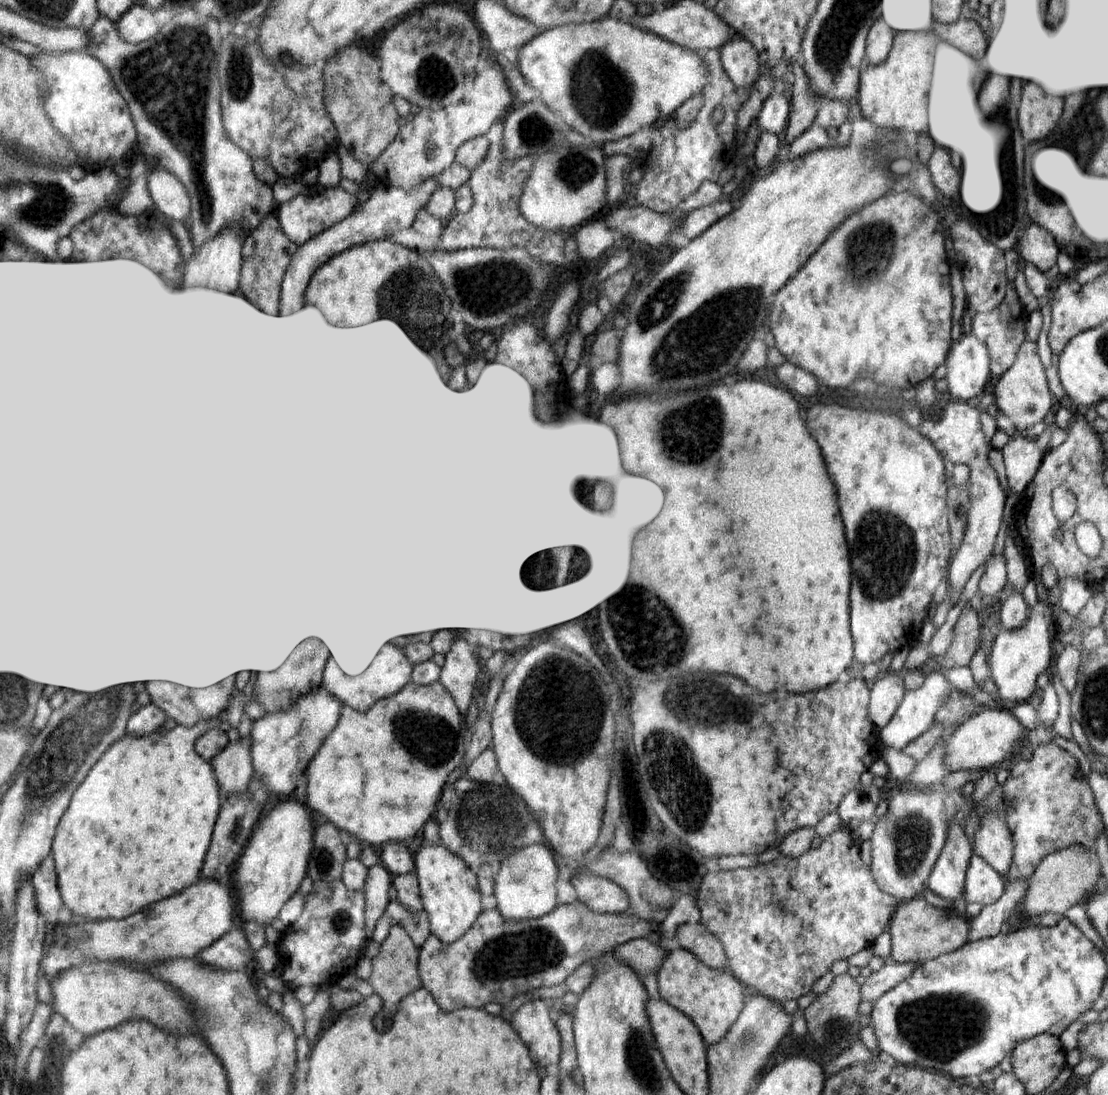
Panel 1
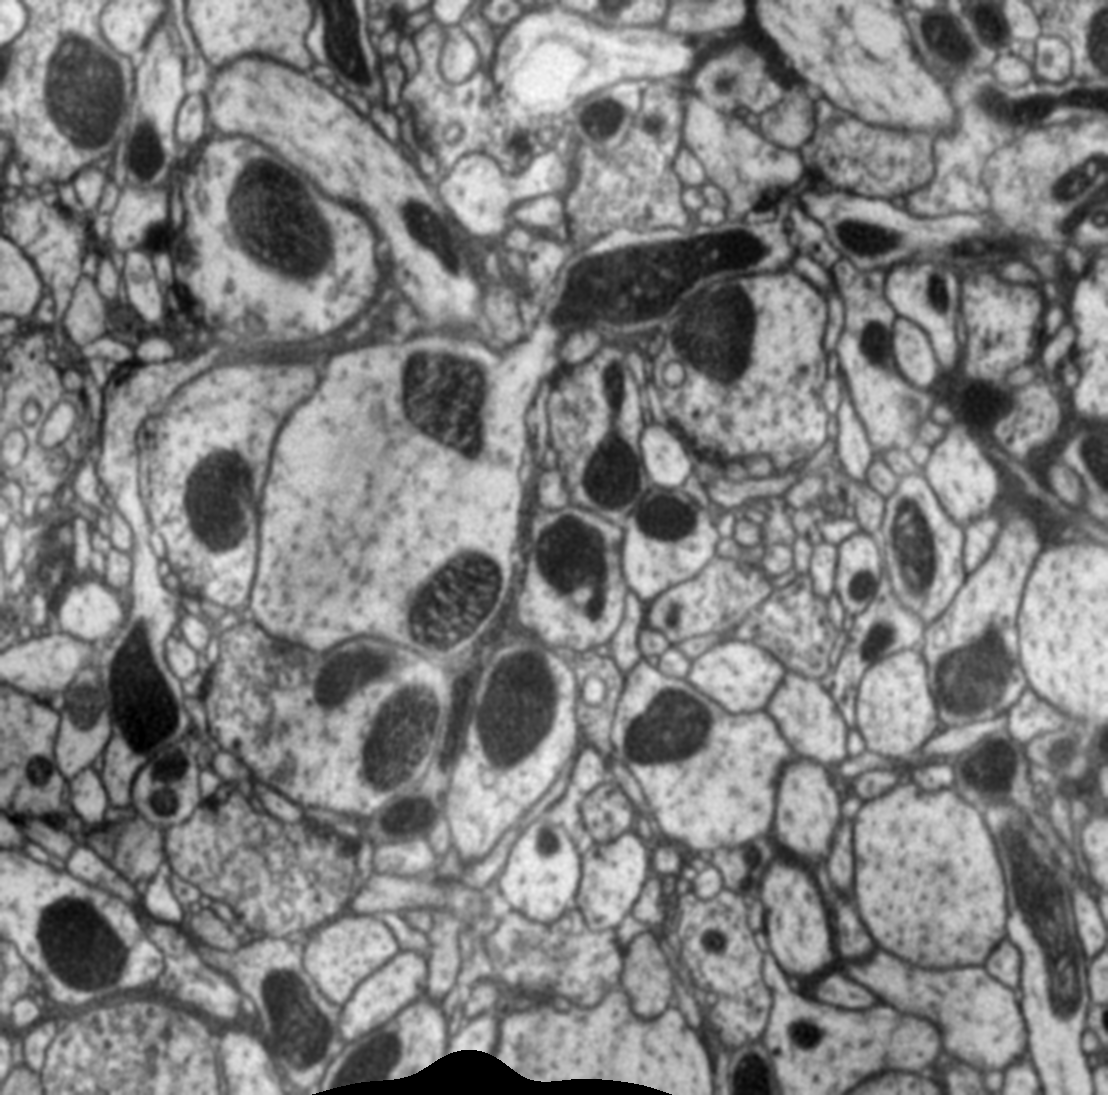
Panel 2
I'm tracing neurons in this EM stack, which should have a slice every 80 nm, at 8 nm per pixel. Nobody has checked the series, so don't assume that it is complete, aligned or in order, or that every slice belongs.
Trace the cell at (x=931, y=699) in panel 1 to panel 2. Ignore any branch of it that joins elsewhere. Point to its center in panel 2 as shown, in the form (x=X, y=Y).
(x=182, y=661)

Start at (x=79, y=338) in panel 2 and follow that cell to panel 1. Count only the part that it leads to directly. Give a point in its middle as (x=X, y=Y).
(x=1022, y=393)

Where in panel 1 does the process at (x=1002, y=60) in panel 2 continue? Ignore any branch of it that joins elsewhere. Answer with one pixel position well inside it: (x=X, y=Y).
(x=139, y=24)

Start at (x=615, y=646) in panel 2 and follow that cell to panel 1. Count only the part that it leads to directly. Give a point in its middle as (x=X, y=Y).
(x=460, y=670)

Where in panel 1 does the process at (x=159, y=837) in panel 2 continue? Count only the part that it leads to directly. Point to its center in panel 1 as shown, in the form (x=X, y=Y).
(x=920, y=932)

